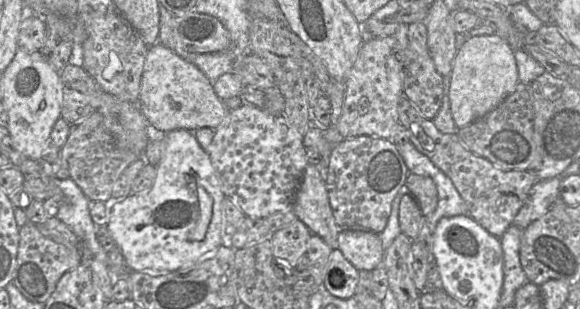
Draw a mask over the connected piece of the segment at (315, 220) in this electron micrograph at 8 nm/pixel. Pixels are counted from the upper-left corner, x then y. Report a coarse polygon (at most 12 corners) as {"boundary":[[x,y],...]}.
{"boundary":[[308,164],[292,210],[312,233],[337,249],[325,175]]}

